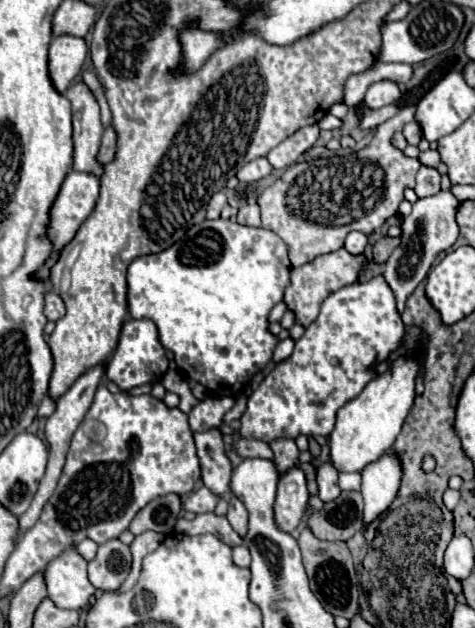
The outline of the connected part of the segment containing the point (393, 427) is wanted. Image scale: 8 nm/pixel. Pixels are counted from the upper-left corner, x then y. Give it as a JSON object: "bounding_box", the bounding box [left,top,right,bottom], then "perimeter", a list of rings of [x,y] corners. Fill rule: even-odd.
{"bounding_box":[330,350,424,472],"perimeter":[[[422,350],[410,356],[396,358],[390,364],[388,372],[370,380],[354,400],[346,402],[340,408],[334,432],[330,434],[330,458],[338,470],[344,472],[362,470],[366,464],[382,458],[384,452],[394,444],[412,408],[416,396],[416,376],[420,372],[422,360],[424,360]]]}

